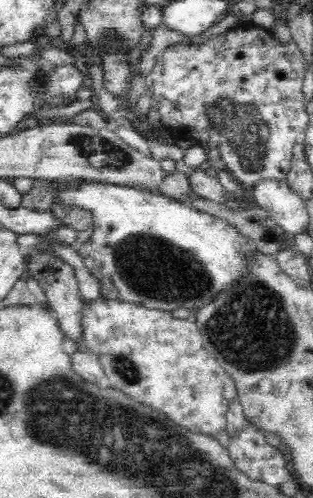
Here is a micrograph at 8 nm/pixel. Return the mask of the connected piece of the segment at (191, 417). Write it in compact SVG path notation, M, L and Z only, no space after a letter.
M102 295L91 300L82 298L79 313L80 345L99 357L110 386L169 414L191 433L217 436L225 430L229 404L223 395L225 372L205 352L196 323L175 318L171 311L148 309Z

